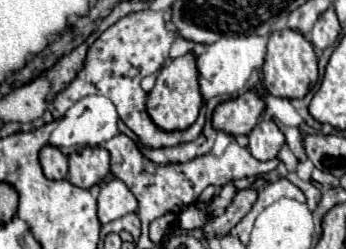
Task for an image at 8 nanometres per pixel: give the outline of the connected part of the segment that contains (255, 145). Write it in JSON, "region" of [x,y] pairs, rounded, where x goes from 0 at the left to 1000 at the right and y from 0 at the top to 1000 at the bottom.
{"region":[[[769,458],[751,466],[746,498],[728,514],[717,554],[723,554],[723,578],[717,578],[723,610],[734,618],[734,635],[746,635],[757,651],[786,643],[821,578],[815,522],[798,506],[792,482],[769,474]]]}

